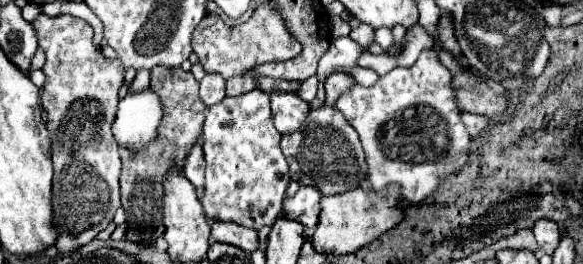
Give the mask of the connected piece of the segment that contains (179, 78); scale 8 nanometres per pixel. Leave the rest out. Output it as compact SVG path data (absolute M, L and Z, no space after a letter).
M155 67L151 69L151 91L161 99L163 105L163 119L157 129L159 137L155 137L155 145L149 145L143 149L143 153L121 149L121 205L127 213L127 237L143 245L151 245L159 235L163 235L163 175L171 165L183 167L183 159L193 143L201 137L201 127L205 121L205 105L199 99L199 81L193 77L193 73L185 73L181 67Z

